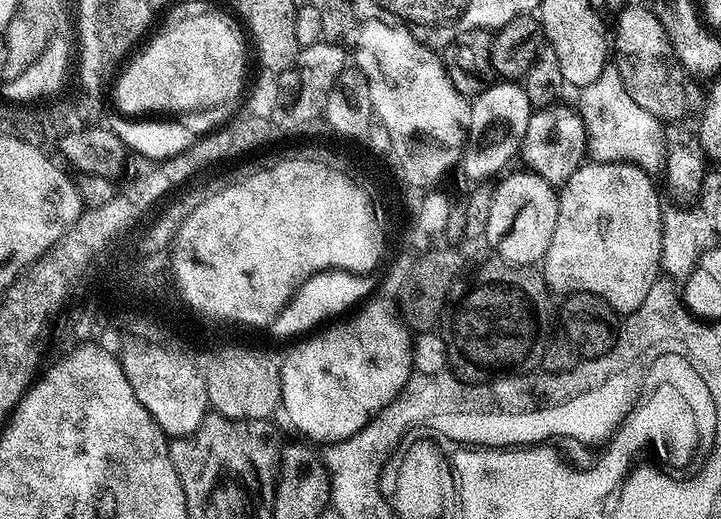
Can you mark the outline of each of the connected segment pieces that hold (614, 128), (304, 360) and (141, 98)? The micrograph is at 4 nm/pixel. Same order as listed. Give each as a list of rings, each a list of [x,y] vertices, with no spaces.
[[[609,62],[598,76],[598,82],[590,82],[590,86],[579,89],[578,96],[578,111],[588,131],[587,151],[593,161],[637,164],[649,174],[659,173],[665,167],[665,125],[630,98],[615,63]]]
[[[372,304],[361,316],[349,315],[293,343],[296,345],[289,350],[288,357],[283,357],[280,366],[282,378],[280,402],[282,412],[288,415],[289,422],[304,435],[301,437],[320,446],[337,444],[340,440],[358,434],[387,404],[395,402],[396,395],[404,389],[408,379],[414,375],[412,366],[414,336],[408,324],[396,312],[395,314],[388,312],[384,304]]]
[[[209,14],[204,17],[195,18],[195,19],[187,19],[186,22],[181,22],[181,23],[177,24],[176,32],[174,32],[172,30],[169,31],[169,34],[167,34],[167,36],[164,36],[163,39],[156,40],[156,44],[152,44],[152,48],[148,48],[148,49],[149,49],[149,52],[145,53],[145,55],[143,56],[143,58],[141,60],[136,60],[136,64],[132,64],[132,68],[128,68],[128,77],[125,77],[124,80],[121,80],[119,97],[114,102],[117,107],[124,106],[123,115],[125,117],[140,118],[140,117],[143,117],[145,114],[152,114],[152,113],[148,113],[148,112],[174,112],[174,113],[170,113],[170,114],[180,114],[180,113],[176,113],[176,112],[200,112],[203,110],[203,108],[216,108],[219,106],[219,104],[224,104],[227,102],[227,100],[234,99],[235,96],[238,95],[239,92],[242,91],[244,88],[244,44],[242,41],[240,41],[239,34],[236,33],[235,30],[232,29],[231,26],[228,25],[227,22],[223,20],[222,17],[216,16],[216,14]]]

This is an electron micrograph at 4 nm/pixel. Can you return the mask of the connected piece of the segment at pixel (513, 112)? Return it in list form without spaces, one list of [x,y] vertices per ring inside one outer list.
[[[494,82],[476,96],[469,107],[464,148],[461,152],[460,170],[463,170],[465,176],[474,181],[474,184],[482,184],[498,172],[503,173],[510,166],[510,160],[519,155],[531,113],[529,96],[518,82]]]

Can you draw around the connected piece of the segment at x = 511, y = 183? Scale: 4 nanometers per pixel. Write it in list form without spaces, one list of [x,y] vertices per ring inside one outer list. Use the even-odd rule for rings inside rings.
[[[531,170],[523,171],[509,171],[503,177],[505,180],[495,185],[490,202],[490,222],[486,222],[486,243],[508,264],[536,266],[543,261],[546,250],[550,250],[554,228],[558,226],[560,197],[546,178]]]

